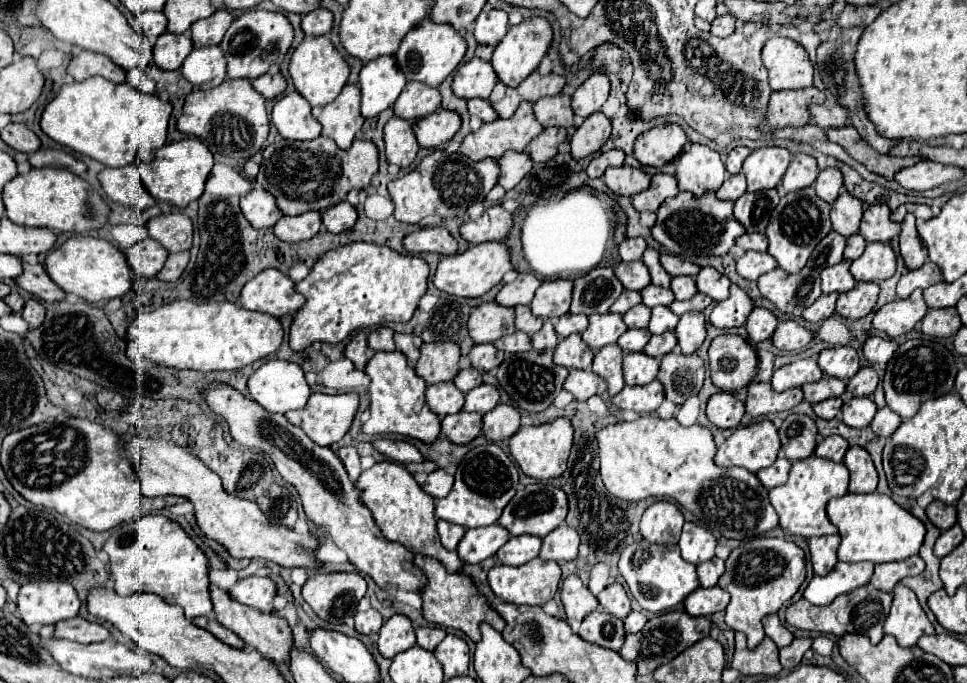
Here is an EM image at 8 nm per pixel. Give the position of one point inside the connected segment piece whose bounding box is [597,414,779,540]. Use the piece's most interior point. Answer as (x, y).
(649, 457)

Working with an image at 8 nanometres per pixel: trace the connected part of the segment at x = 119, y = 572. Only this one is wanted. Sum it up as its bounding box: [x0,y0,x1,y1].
[103,514,213,620]

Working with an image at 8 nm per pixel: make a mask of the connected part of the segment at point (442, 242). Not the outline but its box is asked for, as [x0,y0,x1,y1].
[403,228,457,254]

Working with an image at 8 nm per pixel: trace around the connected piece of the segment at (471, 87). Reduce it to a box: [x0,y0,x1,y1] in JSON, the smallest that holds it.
[453,58,499,98]

